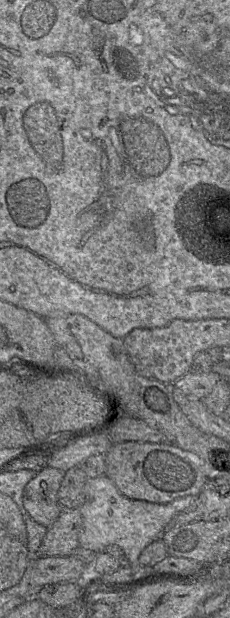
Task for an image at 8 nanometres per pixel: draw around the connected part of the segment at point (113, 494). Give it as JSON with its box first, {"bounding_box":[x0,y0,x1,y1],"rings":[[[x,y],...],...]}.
{"bounding_box":[79,475,198,566],"rings":[[[106,475],[88,478],[85,485],[85,502],[79,508],[82,526],[79,545],[97,553],[107,546],[121,547],[130,566],[139,566],[141,552],[153,541],[161,538],[172,518],[196,502],[198,496],[184,496],[169,503],[158,504],[144,500],[133,500],[124,496]]]}

